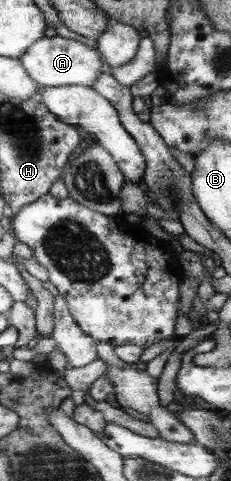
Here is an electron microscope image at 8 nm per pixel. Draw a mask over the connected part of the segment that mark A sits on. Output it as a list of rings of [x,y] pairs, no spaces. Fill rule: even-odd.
[[[43,37],[35,43],[21,58],[23,67],[30,72],[42,87],[85,86],[94,87],[94,83],[109,69],[101,63],[102,57],[95,48],[87,47],[78,40],[63,37]]]

